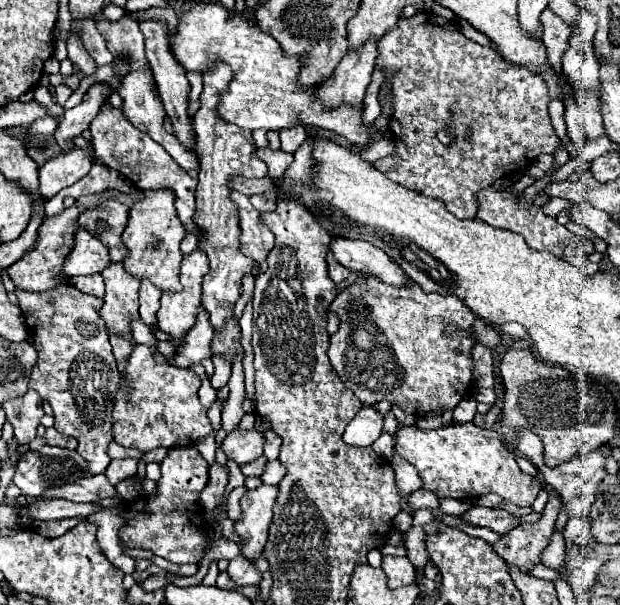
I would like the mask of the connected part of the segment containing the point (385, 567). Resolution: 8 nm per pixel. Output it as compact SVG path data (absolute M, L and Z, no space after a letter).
M384 555L382 557L382 571L388 577L388 587L396 589L408 583L414 583L414 567L408 561L408 557L396 557L396 555Z

